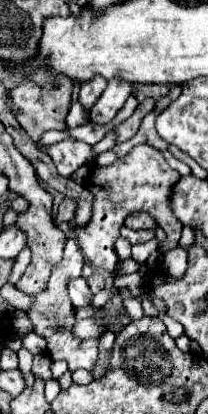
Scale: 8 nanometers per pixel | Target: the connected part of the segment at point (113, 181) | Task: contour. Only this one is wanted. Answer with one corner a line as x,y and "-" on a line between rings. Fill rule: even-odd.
146,145
134,147
126,159
116,161
114,165
108,165
108,167
94,165
92,167
88,185
94,193
94,211
92,211
90,223
82,229
76,229
76,233
78,233
80,249
84,251
84,255
96,269
102,269
110,275
116,273
120,259
114,253
114,241
120,237
120,227
122,227
124,219
136,211
150,213
152,217
156,217
156,223
164,229
166,239
158,247
163,254
178,247
182,223
174,217
174,213
170,213
170,189
174,187
174,181
178,181
178,177
180,177
180,173
174,171
166,163
164,155

